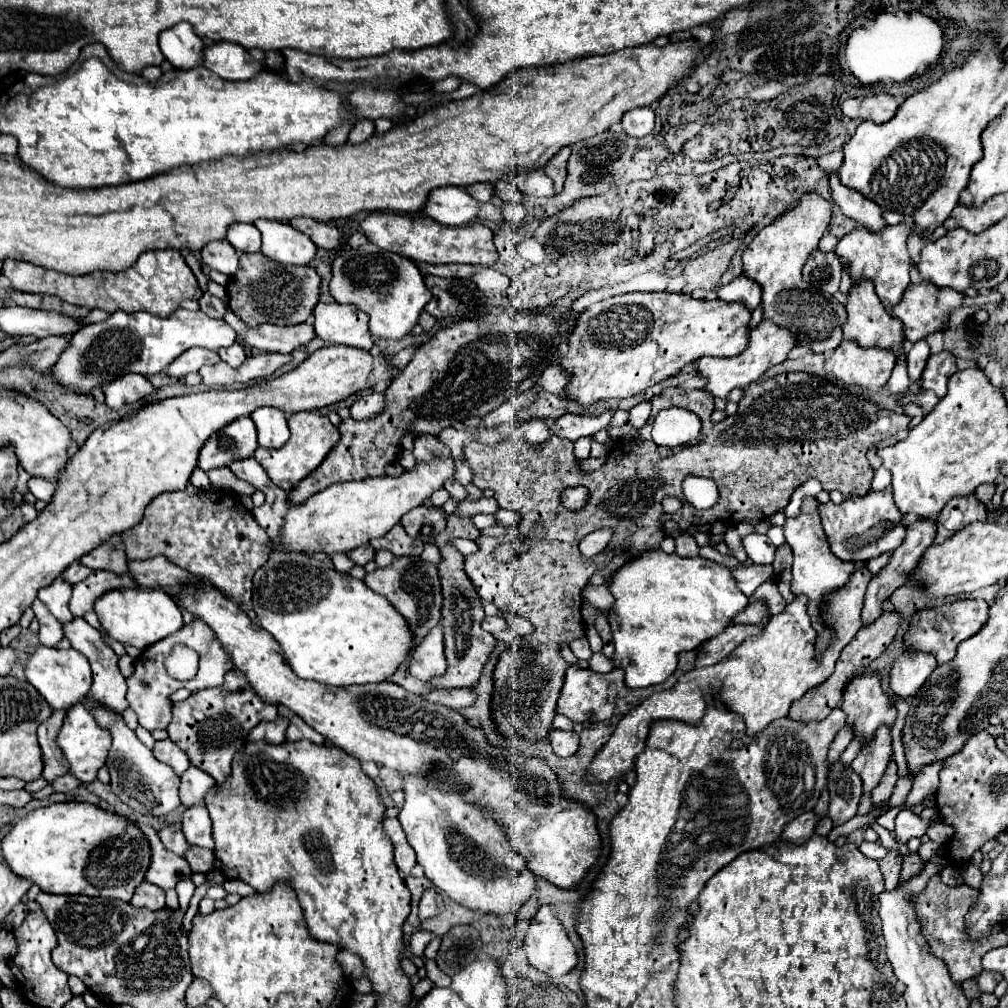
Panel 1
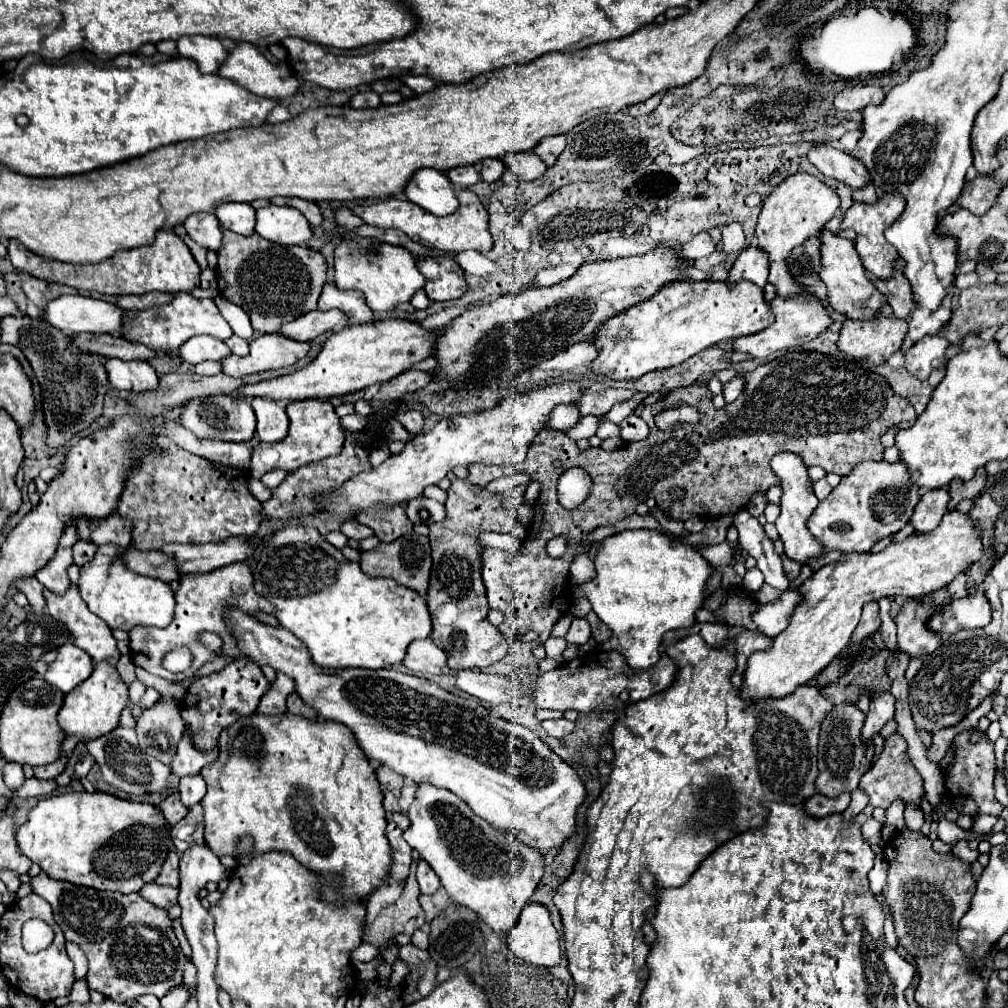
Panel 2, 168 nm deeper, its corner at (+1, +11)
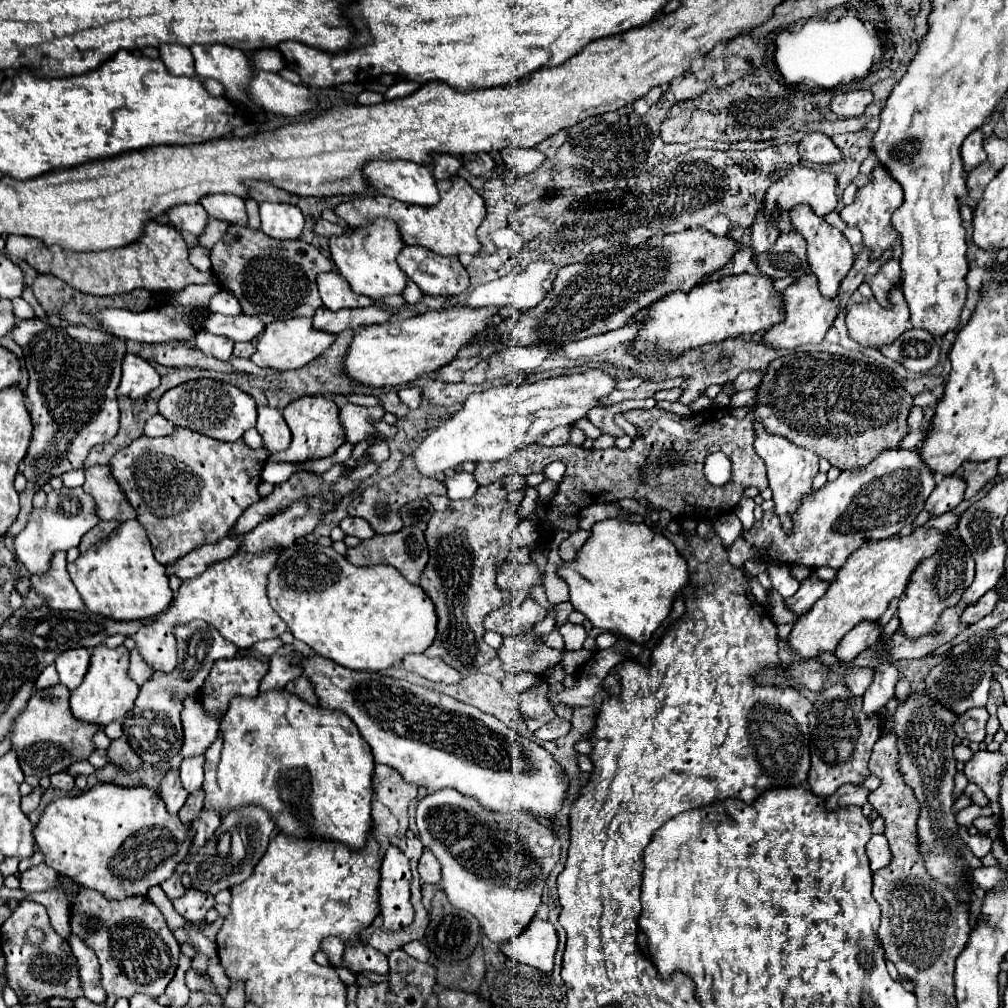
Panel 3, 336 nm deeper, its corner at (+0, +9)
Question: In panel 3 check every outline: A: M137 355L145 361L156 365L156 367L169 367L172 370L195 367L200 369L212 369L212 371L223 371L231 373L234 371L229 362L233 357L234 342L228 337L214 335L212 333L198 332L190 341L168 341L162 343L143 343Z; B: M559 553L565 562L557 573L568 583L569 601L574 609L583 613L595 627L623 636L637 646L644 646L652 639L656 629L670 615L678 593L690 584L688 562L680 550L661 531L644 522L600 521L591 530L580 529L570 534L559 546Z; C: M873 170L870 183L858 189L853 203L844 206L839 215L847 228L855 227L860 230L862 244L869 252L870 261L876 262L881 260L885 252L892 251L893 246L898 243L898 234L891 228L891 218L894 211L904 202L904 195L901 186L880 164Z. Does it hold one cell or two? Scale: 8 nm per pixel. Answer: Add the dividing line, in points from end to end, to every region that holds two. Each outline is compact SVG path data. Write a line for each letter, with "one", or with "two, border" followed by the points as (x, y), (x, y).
A: two, border (192, 340), (193, 345), (205, 354), (228, 361)
B: two, border (591, 530), (588, 539), (578, 550), (577, 557), (565, 562)
C: one

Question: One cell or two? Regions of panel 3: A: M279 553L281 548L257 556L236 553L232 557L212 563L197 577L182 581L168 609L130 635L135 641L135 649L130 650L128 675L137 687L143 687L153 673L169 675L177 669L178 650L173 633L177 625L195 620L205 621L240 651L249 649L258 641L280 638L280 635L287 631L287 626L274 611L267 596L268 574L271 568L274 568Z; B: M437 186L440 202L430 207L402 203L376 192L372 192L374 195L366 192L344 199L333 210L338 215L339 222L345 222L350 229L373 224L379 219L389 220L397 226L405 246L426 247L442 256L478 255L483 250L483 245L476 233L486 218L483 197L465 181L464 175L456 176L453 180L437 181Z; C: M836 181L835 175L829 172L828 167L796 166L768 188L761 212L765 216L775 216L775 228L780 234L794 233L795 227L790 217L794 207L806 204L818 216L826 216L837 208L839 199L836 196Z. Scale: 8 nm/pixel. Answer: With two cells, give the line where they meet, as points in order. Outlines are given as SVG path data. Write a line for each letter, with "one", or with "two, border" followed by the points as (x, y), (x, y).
A: two, border (135, 647), (143, 660), (151, 673)
B: one
C: one

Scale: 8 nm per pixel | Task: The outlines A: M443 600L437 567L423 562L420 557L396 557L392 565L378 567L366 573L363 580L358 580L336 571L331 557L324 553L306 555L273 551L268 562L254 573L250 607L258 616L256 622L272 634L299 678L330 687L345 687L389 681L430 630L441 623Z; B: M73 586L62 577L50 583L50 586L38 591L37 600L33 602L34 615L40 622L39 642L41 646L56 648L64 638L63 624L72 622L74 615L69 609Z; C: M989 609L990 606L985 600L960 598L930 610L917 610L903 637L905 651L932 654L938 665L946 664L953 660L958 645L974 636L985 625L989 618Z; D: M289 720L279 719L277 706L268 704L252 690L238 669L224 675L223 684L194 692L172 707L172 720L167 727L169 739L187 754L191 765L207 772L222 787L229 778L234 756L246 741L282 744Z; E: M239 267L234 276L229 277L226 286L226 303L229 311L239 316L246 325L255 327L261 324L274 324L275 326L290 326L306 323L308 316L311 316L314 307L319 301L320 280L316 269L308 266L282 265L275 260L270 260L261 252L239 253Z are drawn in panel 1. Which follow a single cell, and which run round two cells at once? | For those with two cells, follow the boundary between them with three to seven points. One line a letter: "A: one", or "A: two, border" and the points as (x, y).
A: two, border (363, 580), (371, 589), (380, 593), (402, 616), (412, 635), (410, 649), (412, 651)
B: two, border (37, 599), (42, 602), (62, 625)
C: one
D: two, border (278, 719), (260, 722), (246, 736), (247, 740)
E: one

